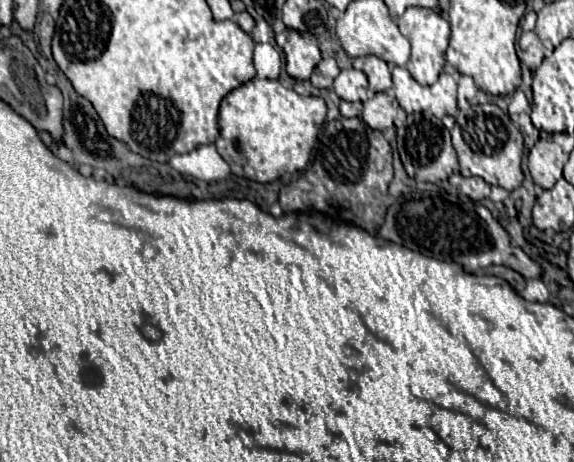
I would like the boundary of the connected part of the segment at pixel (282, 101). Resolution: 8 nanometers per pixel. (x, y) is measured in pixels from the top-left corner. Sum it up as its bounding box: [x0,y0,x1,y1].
[214,78,326,182]

